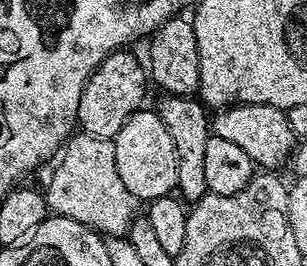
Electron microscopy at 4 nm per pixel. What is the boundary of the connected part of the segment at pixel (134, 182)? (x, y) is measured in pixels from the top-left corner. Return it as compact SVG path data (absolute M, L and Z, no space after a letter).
M150 109L135 111L129 116L126 125L116 135L116 161L118 177L122 177L122 185L131 193L133 200L151 201L162 199L173 194L176 182L177 157L174 141L166 125L160 120L157 112Z

